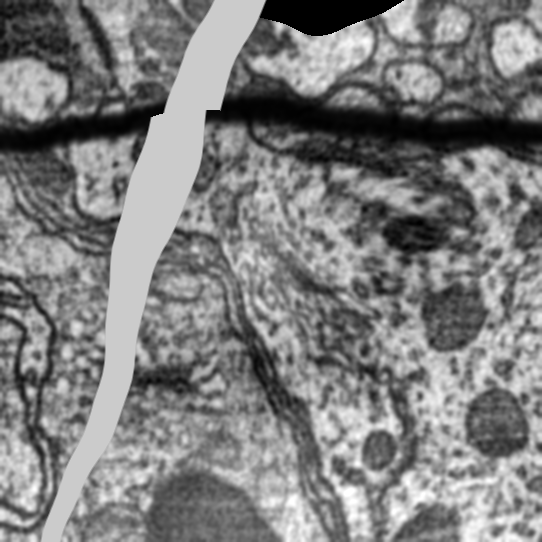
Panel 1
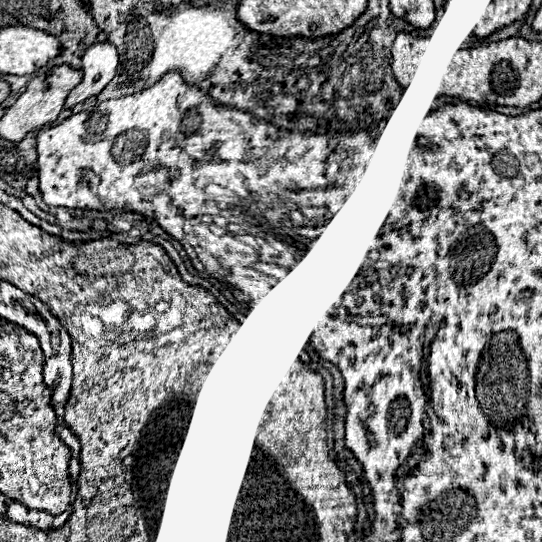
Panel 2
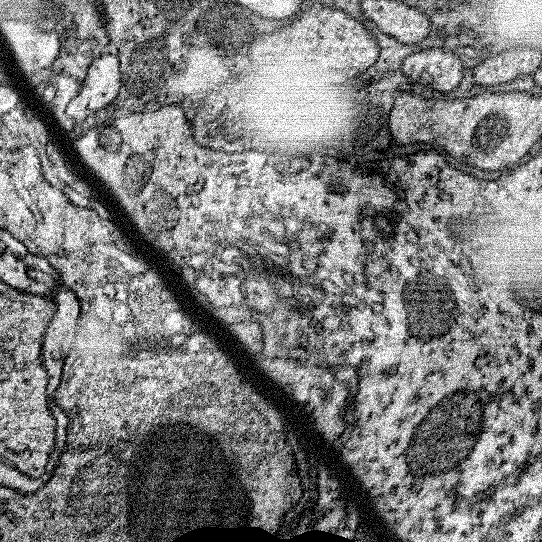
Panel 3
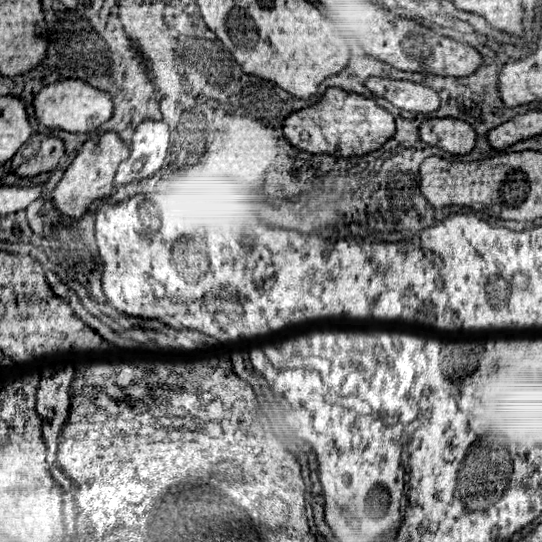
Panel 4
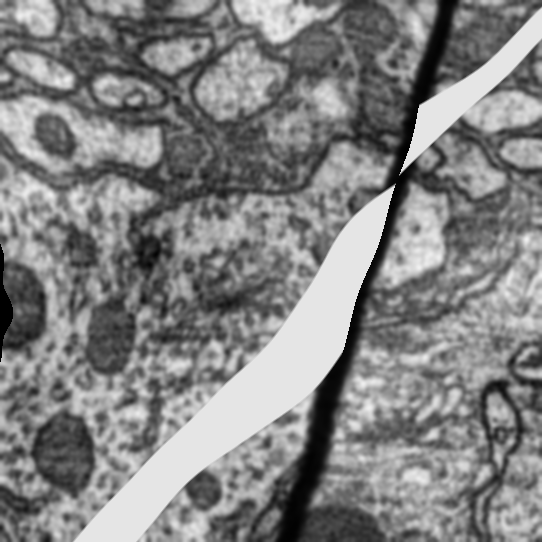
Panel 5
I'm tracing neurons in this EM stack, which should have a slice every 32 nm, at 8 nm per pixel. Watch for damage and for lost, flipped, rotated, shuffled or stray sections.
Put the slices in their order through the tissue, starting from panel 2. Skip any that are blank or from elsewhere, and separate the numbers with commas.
2, 4, 1, 3, 5

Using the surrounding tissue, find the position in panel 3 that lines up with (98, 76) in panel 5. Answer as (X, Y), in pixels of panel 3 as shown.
(459, 64)

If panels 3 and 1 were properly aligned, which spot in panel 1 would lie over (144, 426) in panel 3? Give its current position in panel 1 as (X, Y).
(163, 479)

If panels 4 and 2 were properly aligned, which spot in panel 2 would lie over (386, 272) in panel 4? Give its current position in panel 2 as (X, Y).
(350, 156)

